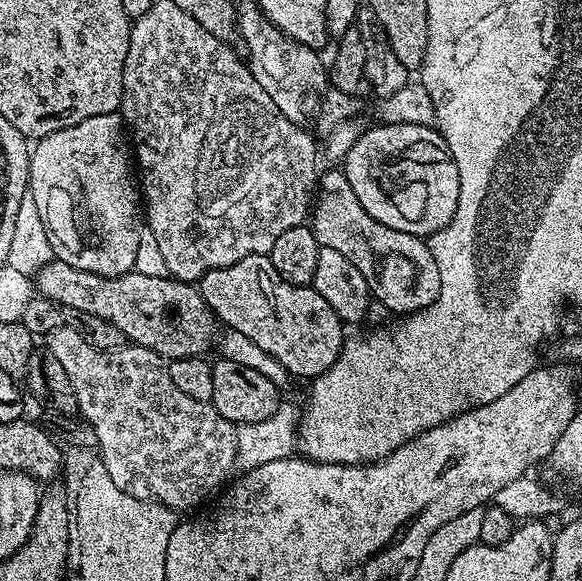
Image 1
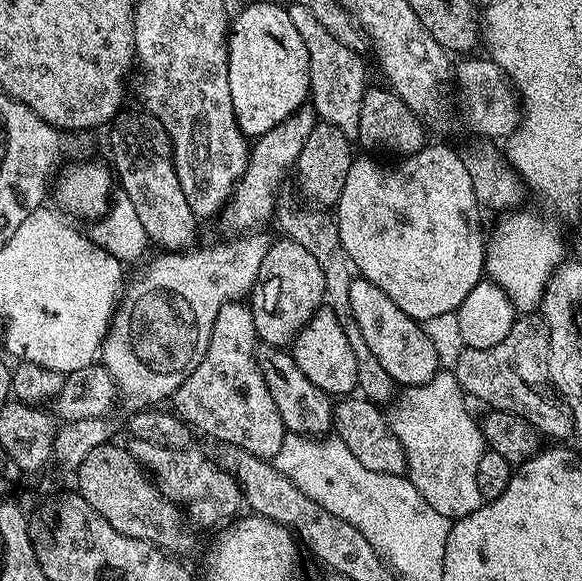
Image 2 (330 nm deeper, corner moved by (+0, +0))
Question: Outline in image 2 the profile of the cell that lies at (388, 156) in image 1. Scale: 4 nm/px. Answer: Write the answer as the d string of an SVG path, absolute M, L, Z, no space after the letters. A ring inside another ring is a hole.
M432 144L415 152L412 156L405 156L393 168L387 168L384 164L379 164L379 159L364 158L368 160L353 159L350 166L350 174L346 174L346 186L342 186L342 194L338 202L334 205L334 219L338 226L338 234L342 238L342 246L346 250L349 261L357 273L363 279L368 280L378 290L382 290L402 310L409 318L417 322L424 320L436 320L439 316L451 317L456 309L462 306L462 298L474 290L474 286L485 275L484 254L486 251L486 232L480 229L480 215L482 209L479 202L476 201L474 194L474 182L470 182L470 170L466 170L463 155L457 153L452 148L447 148L444 144Z

